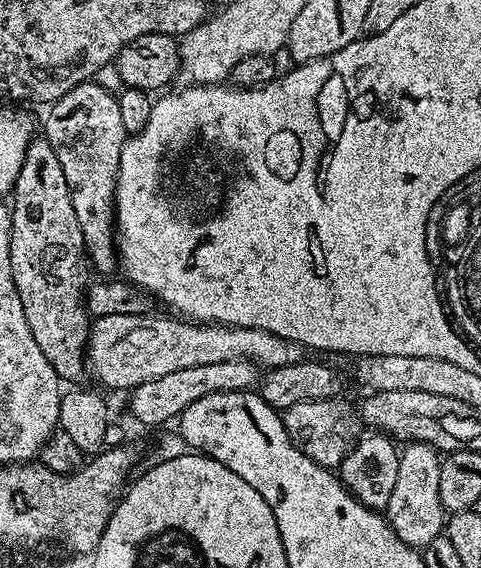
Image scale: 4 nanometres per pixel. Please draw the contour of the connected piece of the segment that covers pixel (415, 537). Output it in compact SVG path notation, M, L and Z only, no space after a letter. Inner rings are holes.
M414 441L403 446L398 463L398 479L390 494L386 510L388 525L412 549L423 550L430 539L445 532L446 512L439 499L438 479L441 454L422 441Z

